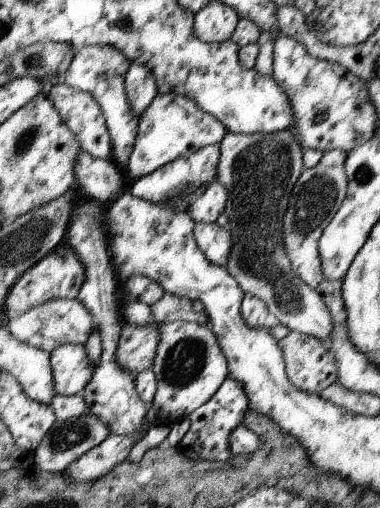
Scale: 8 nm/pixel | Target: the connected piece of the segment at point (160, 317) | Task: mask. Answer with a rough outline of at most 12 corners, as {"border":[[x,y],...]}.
{"border":[[165,293],[152,304],[153,321],[209,324],[205,310],[192,301]]}

